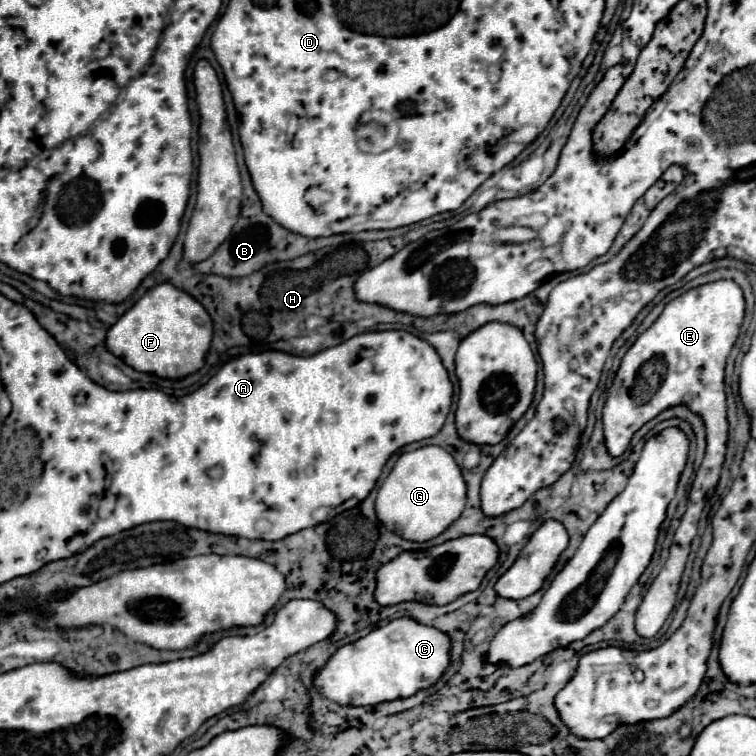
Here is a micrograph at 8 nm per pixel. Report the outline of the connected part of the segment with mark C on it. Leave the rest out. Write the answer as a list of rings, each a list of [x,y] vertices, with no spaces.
[[[393,619],[385,627],[339,647],[327,663],[313,675],[315,689],[339,705],[377,705],[401,697],[411,697],[419,689],[431,687],[449,665],[449,637],[413,619]]]

